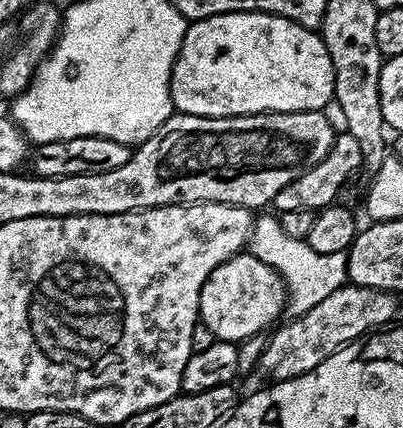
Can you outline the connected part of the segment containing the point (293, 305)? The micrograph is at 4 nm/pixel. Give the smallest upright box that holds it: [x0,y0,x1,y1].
[248,216,347,315]

